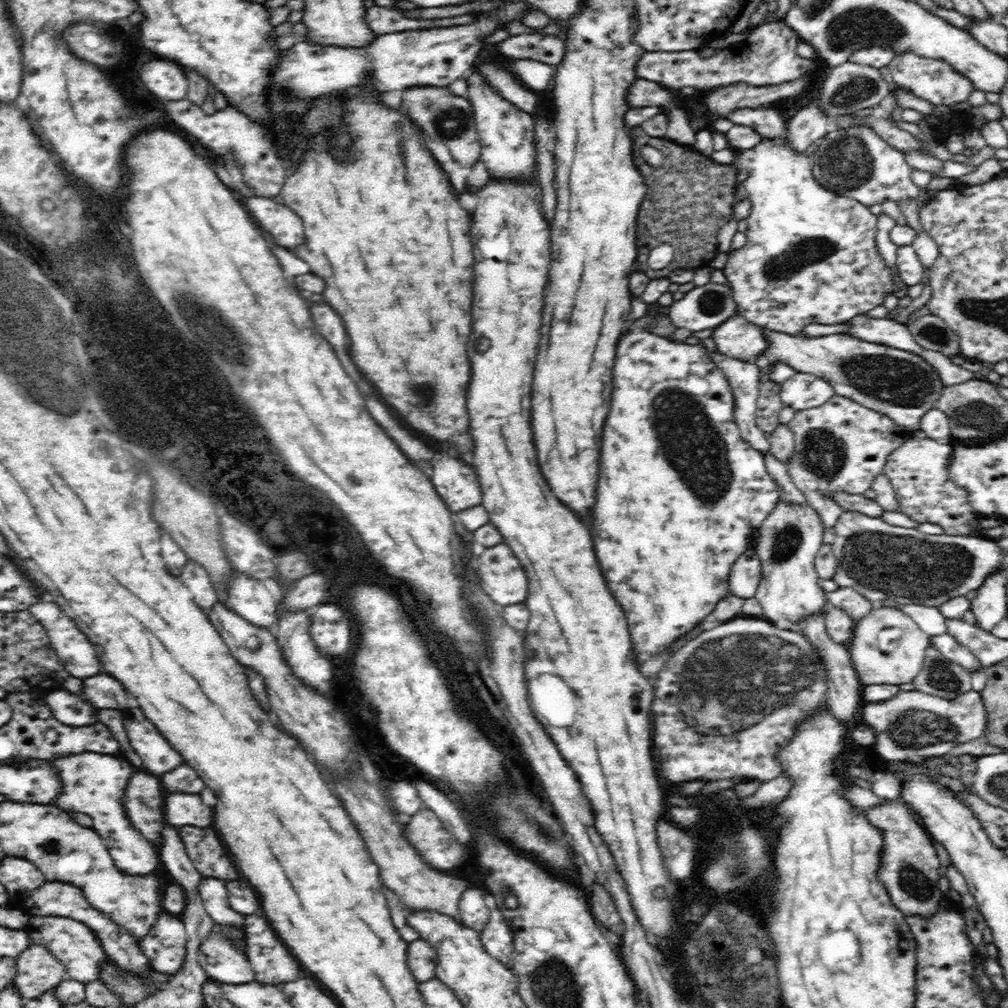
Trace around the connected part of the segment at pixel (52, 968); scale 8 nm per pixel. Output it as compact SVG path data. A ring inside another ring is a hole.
M30 943L30 946L25 951L14 958L17 968L16 976L13 983L16 989L20 991L20 996L24 998L35 999L43 992L56 987L62 980L68 978L65 966L44 946L40 944Z

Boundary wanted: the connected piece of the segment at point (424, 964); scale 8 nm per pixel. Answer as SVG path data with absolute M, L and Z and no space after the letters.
M417 939L408 944L408 968L416 980L426 982L434 978L438 955L427 940Z

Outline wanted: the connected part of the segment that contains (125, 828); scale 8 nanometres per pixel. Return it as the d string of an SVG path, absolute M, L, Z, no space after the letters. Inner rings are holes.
M84 752L50 760L50 764L56 766L58 770L60 782L64 782L62 794L52 804L66 812L80 812L90 816L96 824L95 831L102 838L106 838L106 846L110 848L114 864L122 872L135 877L152 875L161 858L158 858L158 852L154 850L154 846L132 826L122 804L124 790L128 786L130 776L134 774L134 768L130 766L129 760L126 762L120 756L118 758L114 756Z

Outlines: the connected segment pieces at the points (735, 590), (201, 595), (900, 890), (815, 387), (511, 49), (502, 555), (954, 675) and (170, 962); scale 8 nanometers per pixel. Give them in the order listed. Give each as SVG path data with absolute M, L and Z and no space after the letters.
M755 548L746 549L732 564L729 574L729 592L738 598L753 599L762 578L762 567Z
M192 559L186 561L182 569L182 582L190 588L194 602L202 609L207 610L219 601L210 575L198 562Z
M889 801L886 804L864 809L862 813L868 821L884 833L884 846L880 854L878 879L886 887L886 893L896 908L906 916L932 916L945 895L938 887L940 877L940 857L933 842L910 815L910 808L902 801Z
M794 373L780 388L780 400L795 411L822 406L834 395L834 389L824 379L808 373Z
M510 35L505 41L495 44L498 50L509 58L537 60L544 64L557 65L566 54L564 37L554 35Z
M506 543L485 548L473 559L473 567L482 590L497 606L525 602L529 582L521 562Z
M930 643L921 672L910 687L942 699L956 699L958 695L971 690L971 672L949 662Z
M160 912L156 922L139 942L150 966L162 974L175 975L186 957L187 934L180 916Z

